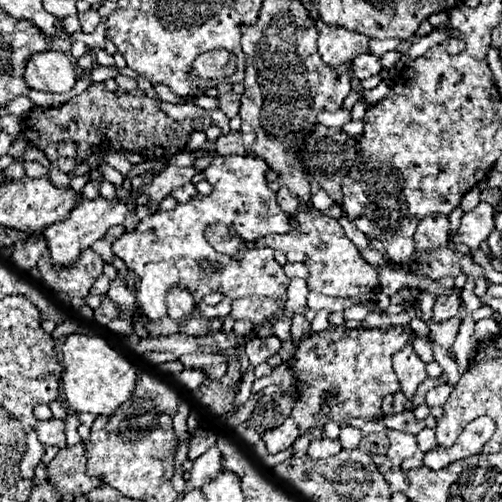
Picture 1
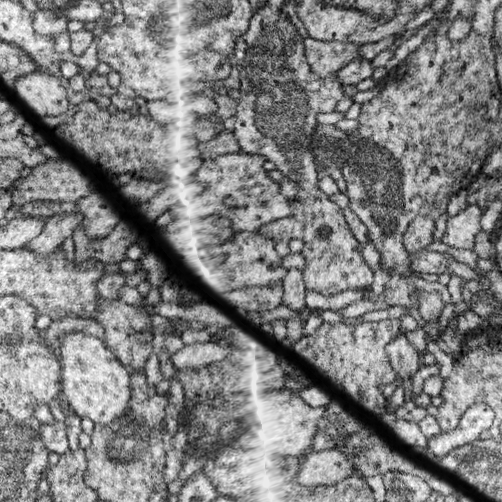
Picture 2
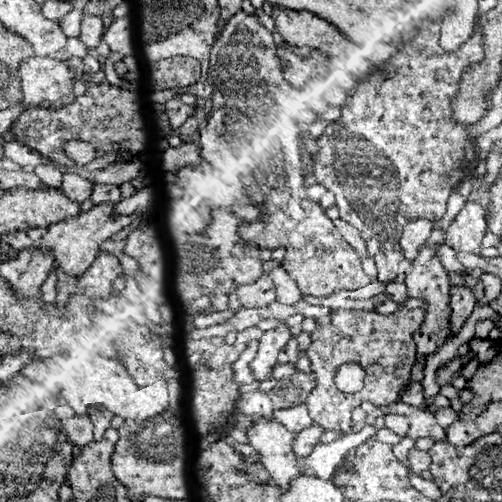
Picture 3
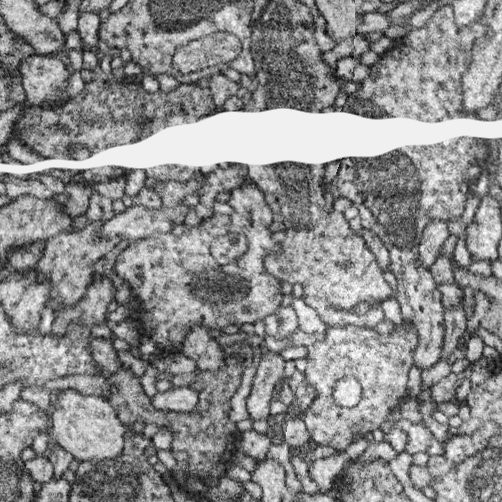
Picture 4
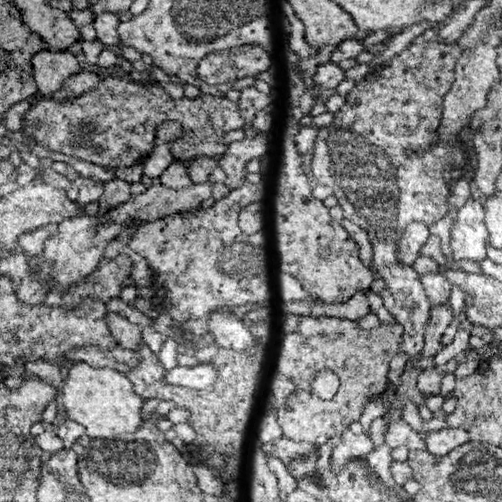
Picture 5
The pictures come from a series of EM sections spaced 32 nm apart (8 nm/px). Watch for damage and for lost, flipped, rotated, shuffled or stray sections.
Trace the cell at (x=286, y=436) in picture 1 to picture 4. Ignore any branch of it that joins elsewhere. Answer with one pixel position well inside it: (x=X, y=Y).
(x=294, y=432)

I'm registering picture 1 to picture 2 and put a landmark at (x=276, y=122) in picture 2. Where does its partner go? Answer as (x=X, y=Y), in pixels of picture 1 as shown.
(x=279, y=123)

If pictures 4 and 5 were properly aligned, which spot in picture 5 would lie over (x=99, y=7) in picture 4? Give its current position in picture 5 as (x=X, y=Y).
(x=119, y=7)

